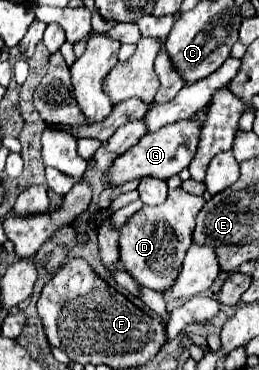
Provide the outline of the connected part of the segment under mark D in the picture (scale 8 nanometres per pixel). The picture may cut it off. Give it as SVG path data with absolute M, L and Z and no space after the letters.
M182 187L168 193L162 207L142 207L120 227L120 263L122 267L144 287L158 293L168 289L176 279L184 255L192 245L194 217L202 209L204 199L200 195L186 193Z

